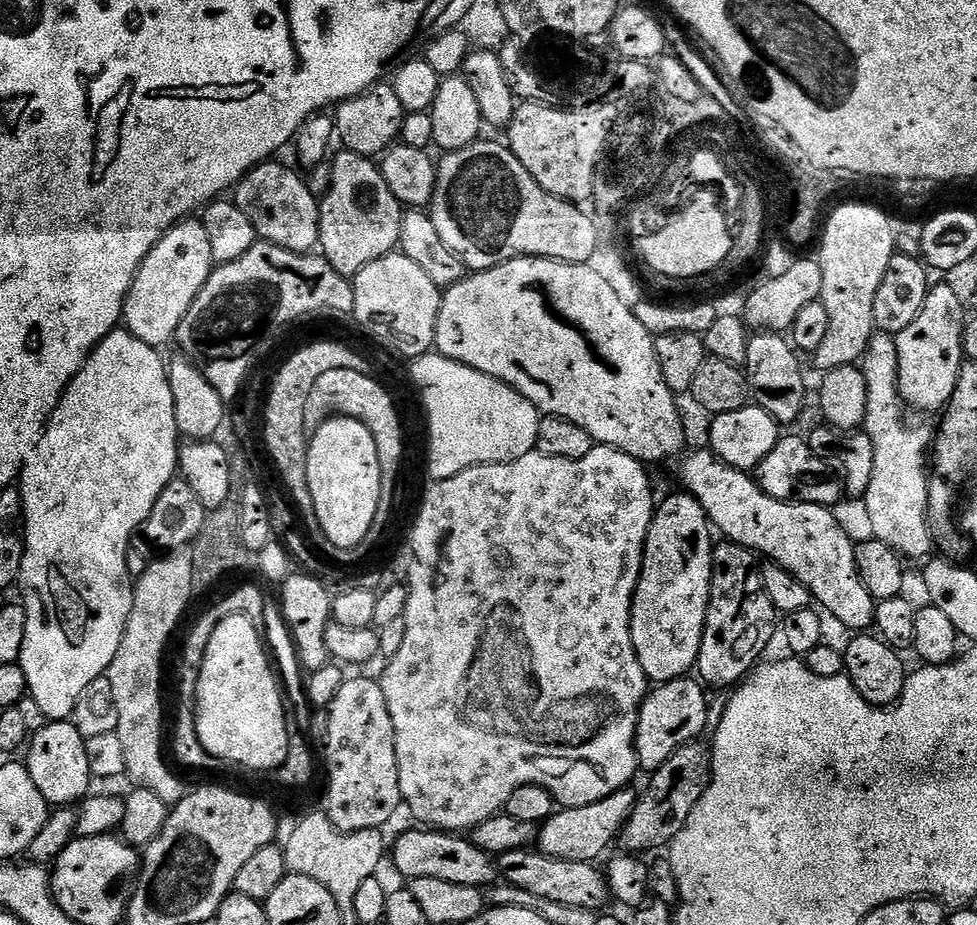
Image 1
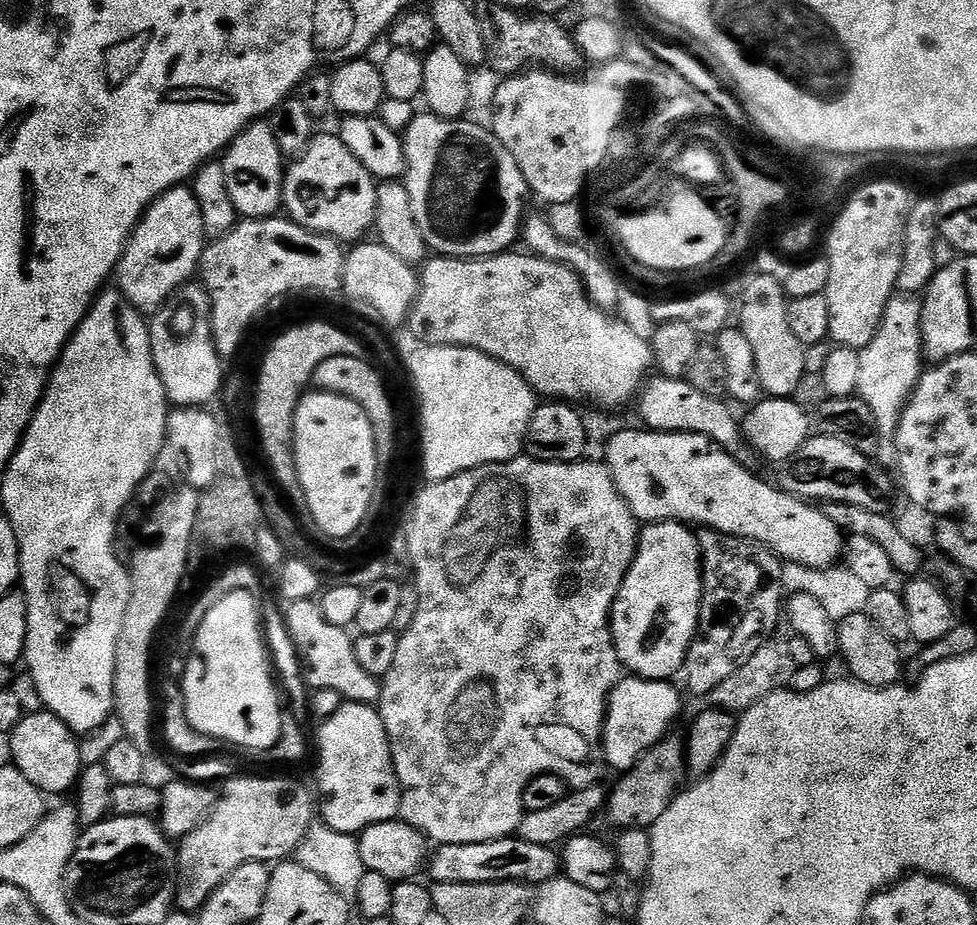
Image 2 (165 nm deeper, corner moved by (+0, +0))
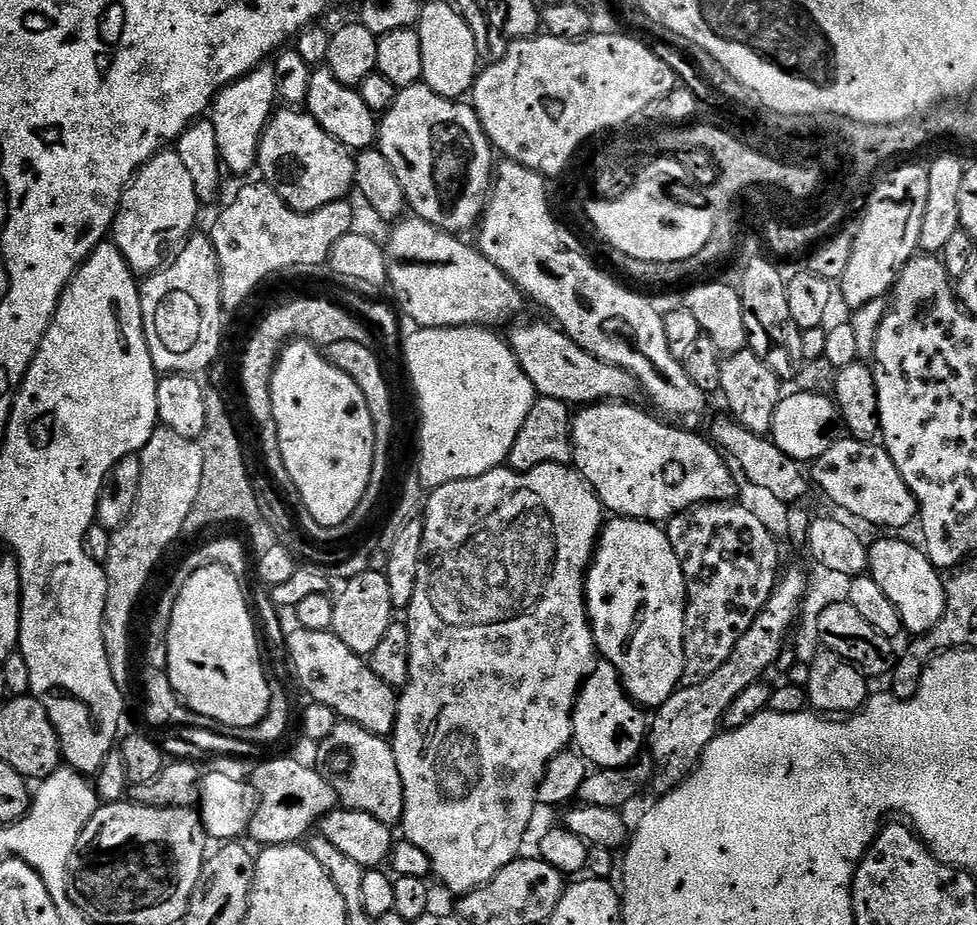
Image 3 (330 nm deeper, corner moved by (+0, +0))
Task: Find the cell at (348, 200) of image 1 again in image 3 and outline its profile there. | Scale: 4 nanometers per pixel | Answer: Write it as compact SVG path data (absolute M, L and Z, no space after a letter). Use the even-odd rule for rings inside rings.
M284 106L273 111L260 136L258 172L295 212L313 212L330 202L345 199L356 179L353 153L340 144L306 110Z

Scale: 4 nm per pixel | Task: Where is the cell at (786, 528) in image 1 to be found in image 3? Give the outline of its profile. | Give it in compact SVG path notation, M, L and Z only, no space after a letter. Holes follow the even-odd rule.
M632 402L590 404L581 407L572 421L572 464L588 479L609 513L629 520L667 522L696 504L728 502L735 497L737 477L711 439L671 428L636 407L640 406Z

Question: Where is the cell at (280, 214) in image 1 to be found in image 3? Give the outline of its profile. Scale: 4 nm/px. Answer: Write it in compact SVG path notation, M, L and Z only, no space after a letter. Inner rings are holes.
M265 62L236 80L228 88L223 88L212 101L210 119L214 126L214 134L218 134L218 150L223 167L238 175L244 176L257 167L260 159L260 136L264 127L271 120L274 105L277 103L276 69Z

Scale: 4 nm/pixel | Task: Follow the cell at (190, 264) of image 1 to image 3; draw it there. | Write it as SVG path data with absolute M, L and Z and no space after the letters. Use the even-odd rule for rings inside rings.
M161 150L136 171L124 189L116 221L110 233L116 248L126 258L137 277L147 278L164 267L193 235L202 201L194 190L194 181L175 150Z

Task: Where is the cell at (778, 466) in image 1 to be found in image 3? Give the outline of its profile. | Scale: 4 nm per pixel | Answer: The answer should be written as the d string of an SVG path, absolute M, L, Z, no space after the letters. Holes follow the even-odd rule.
M841 438L830 446L830 450L826 450L826 454L819 456L811 468L810 480L815 487L817 484L838 507L845 508L850 515L868 524L877 524L880 528L904 528L911 520L913 523L917 519L918 505L914 494L910 486L906 486L898 466L894 466L894 458L890 458L888 451L879 443Z

